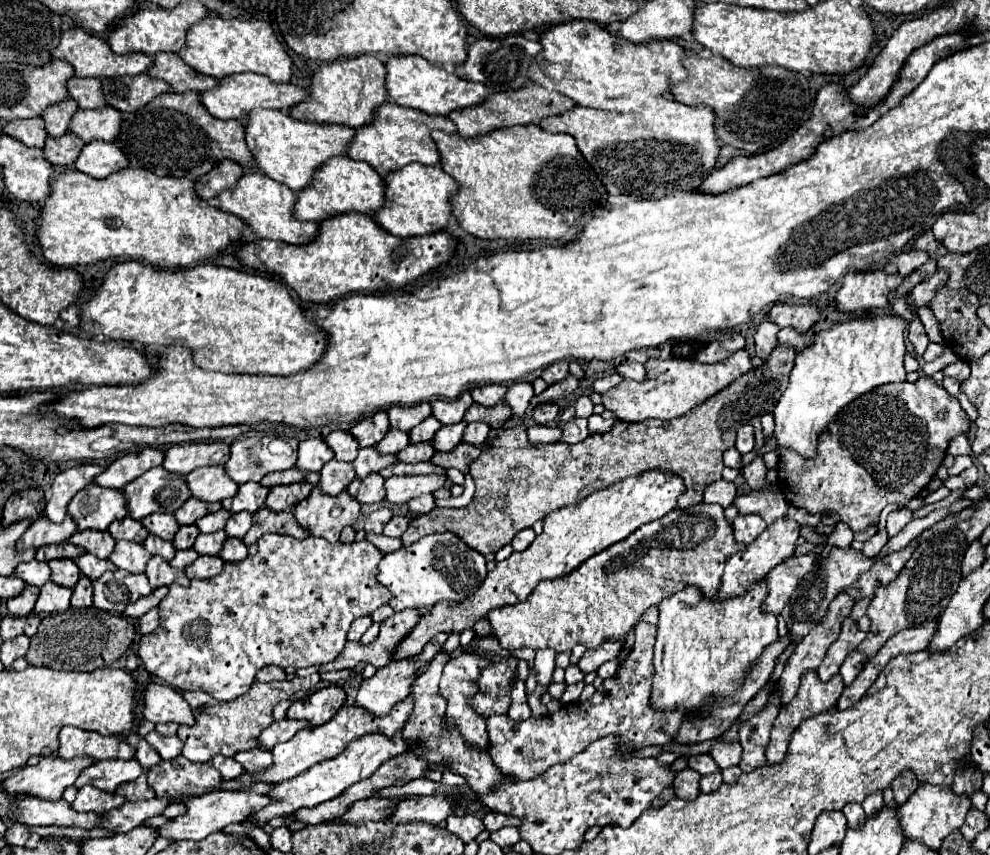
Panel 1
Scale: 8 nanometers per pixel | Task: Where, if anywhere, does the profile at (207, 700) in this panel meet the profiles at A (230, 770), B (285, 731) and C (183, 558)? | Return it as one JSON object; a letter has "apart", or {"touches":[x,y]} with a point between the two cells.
{"A":{"touches":[222,755]},"B":{"touches":[260,732]},"C":"apart"}

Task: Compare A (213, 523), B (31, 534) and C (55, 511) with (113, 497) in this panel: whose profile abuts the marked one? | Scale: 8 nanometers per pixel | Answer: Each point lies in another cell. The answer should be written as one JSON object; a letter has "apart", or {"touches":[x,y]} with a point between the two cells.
{"A":"apart","B":{"touches":[73,520]},"C":{"touches":[73,497]}}

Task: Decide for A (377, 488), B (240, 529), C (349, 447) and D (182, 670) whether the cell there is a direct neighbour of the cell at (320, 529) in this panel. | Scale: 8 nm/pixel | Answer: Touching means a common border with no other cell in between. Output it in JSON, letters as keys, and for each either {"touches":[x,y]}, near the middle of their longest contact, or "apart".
{"A":{"touches":[353,497]},"B":"apart","C":"apart","D":{"touches":[323,538]}}

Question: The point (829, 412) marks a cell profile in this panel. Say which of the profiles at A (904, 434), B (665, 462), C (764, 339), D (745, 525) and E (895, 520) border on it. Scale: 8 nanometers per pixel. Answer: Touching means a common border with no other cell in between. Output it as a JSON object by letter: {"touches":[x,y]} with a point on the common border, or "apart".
{"A":{"touches":[835,418]},"B":{"touches":[787,383]},"C":"apart","D":"apart","E":"apart"}

